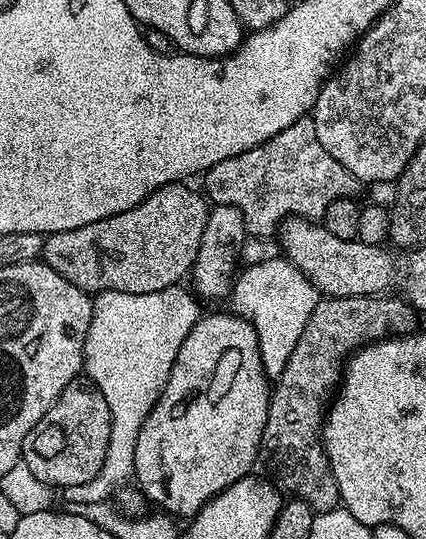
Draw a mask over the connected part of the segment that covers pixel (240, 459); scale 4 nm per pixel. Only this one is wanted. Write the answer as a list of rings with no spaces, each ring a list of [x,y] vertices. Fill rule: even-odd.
[[[229,310],[202,315],[191,334],[183,338],[167,386],[139,430],[133,476],[146,501],[150,505],[158,504],[162,513],[174,518],[192,518],[211,498],[227,490],[227,486],[250,475],[254,471],[253,463],[259,460],[270,391],[252,326]]]

